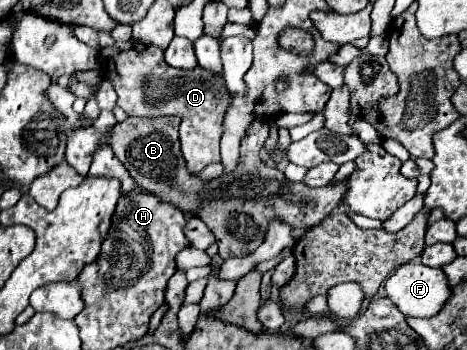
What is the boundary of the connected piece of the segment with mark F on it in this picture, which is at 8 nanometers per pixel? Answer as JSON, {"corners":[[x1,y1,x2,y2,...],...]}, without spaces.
{"corners":[[411,261,411,263,401,265,387,279,385,291,387,291,387,297,397,305,397,309,403,315,409,315,409,317,433,317,433,315,437,315,441,311,441,307,445,305,445,301,449,299,449,295,451,295,445,273,437,267,431,269,431,267,427,267,419,261]]}

